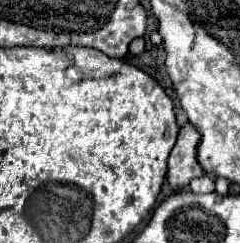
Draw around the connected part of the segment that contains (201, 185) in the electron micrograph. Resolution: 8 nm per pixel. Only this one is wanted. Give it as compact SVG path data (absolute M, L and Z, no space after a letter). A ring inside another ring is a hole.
M201 176L201 178L195 178L189 184L189 188L193 194L209 194L209 192L215 192L215 180L211 176Z

